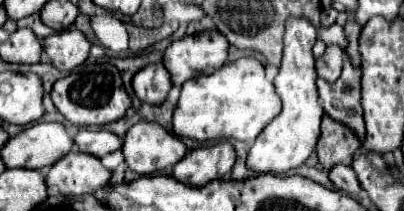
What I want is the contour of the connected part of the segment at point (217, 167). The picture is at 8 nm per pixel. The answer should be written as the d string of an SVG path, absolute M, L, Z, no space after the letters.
M218 142L208 148L188 152L174 168L172 176L190 186L204 186L230 174L236 154L228 142Z

